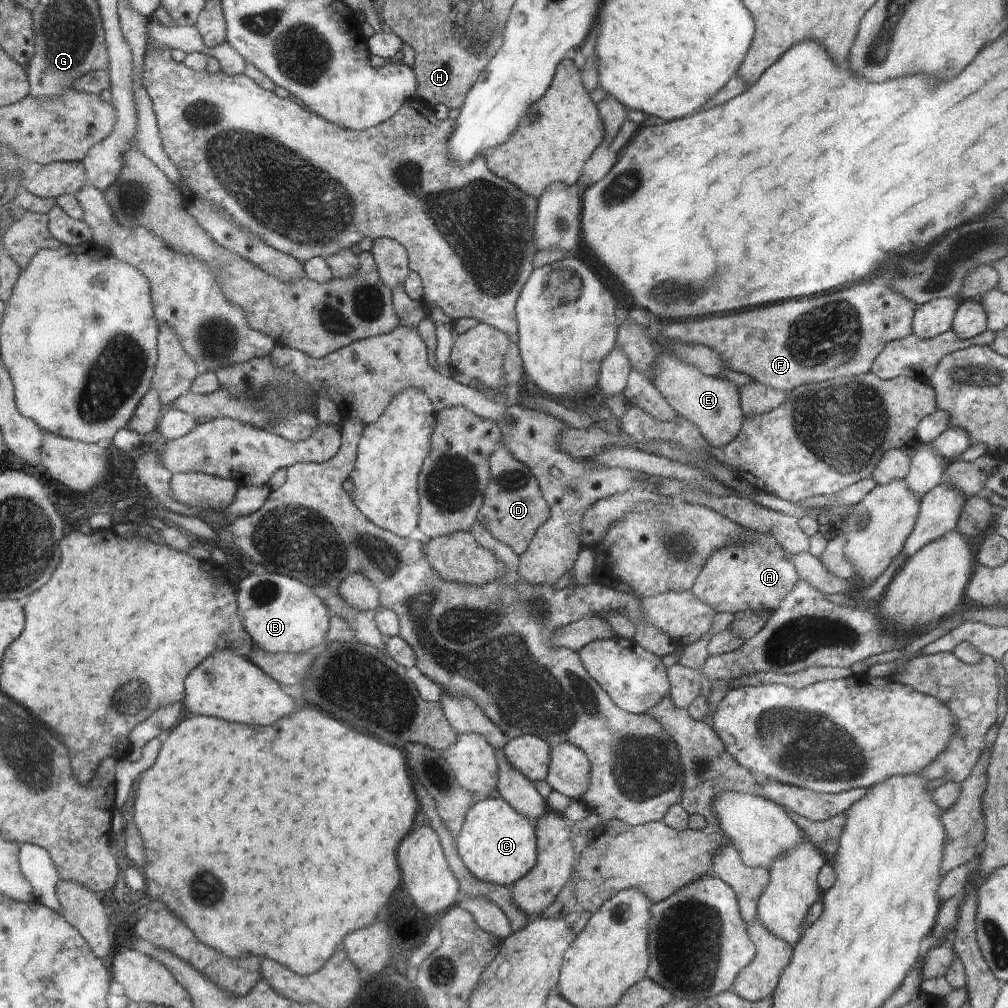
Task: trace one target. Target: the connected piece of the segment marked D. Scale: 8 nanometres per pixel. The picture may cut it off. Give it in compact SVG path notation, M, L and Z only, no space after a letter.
M505 446L493 453L494 456L489 456L490 478L484 489L478 520L494 538L508 545L520 557L528 548L535 532L548 520L551 510L528 466L514 458Z

